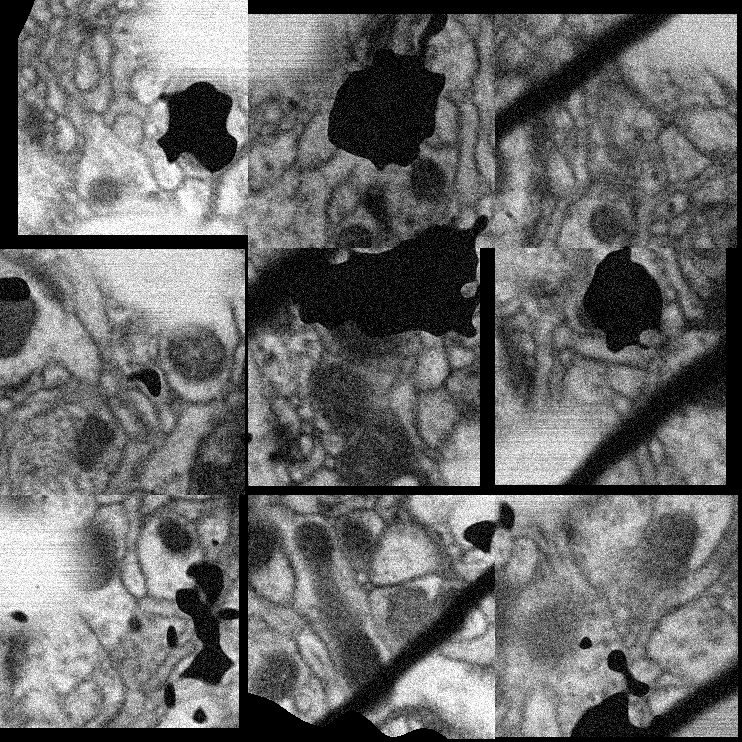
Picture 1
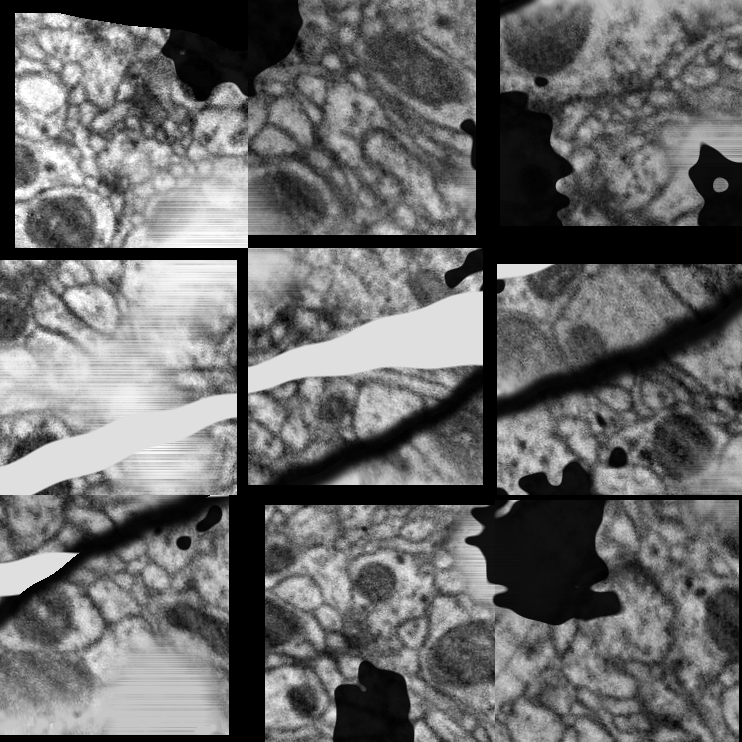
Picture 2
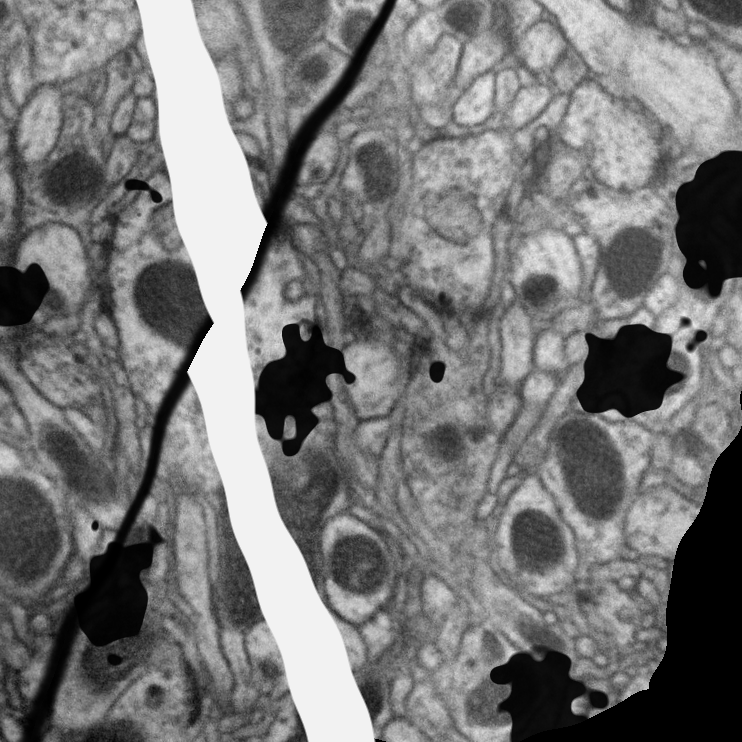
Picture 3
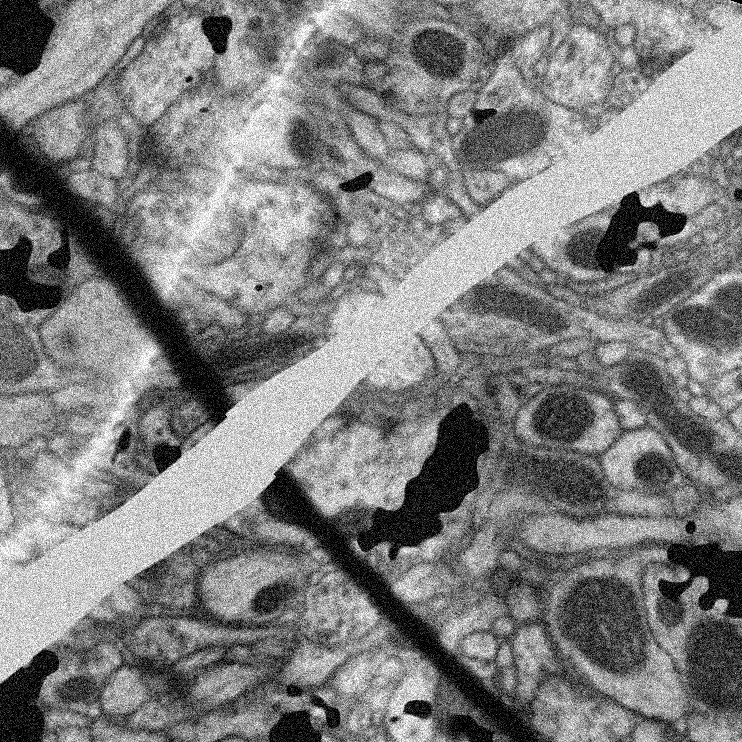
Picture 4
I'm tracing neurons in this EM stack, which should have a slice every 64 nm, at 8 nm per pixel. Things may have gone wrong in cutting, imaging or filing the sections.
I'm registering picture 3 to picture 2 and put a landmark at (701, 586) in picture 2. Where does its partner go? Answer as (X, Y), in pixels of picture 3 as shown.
(661, 224)

